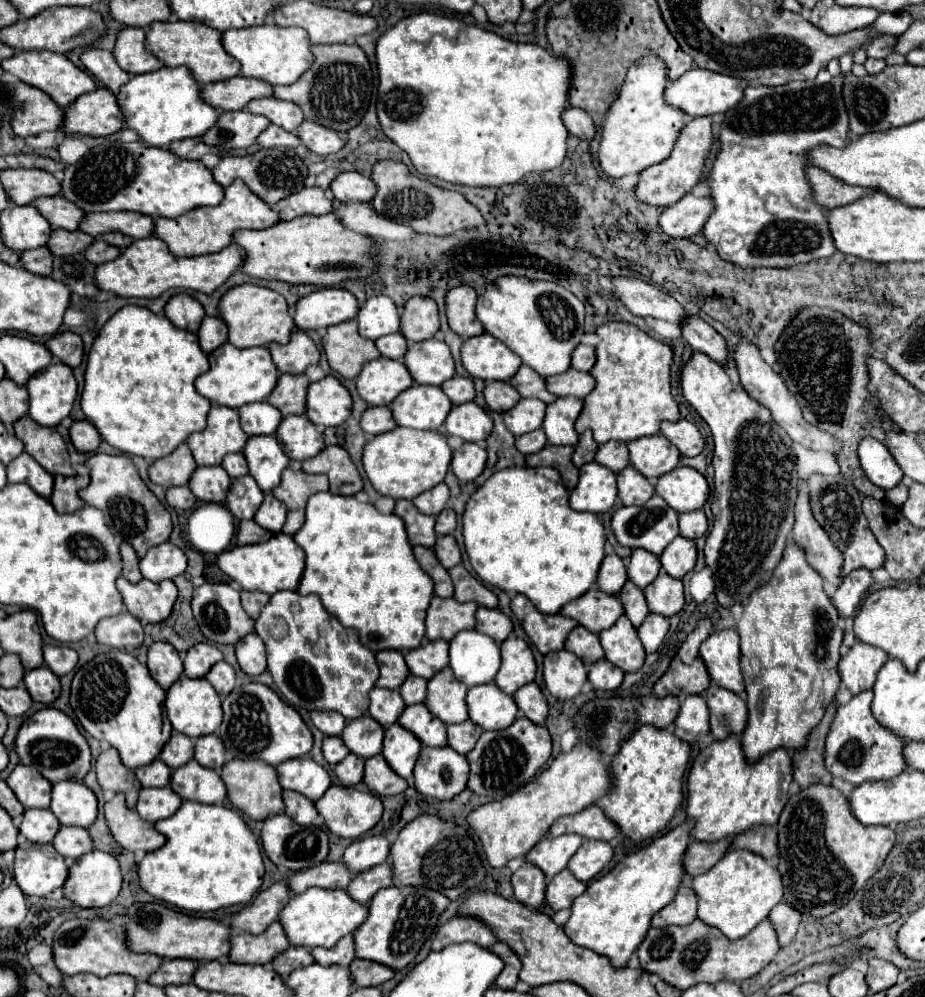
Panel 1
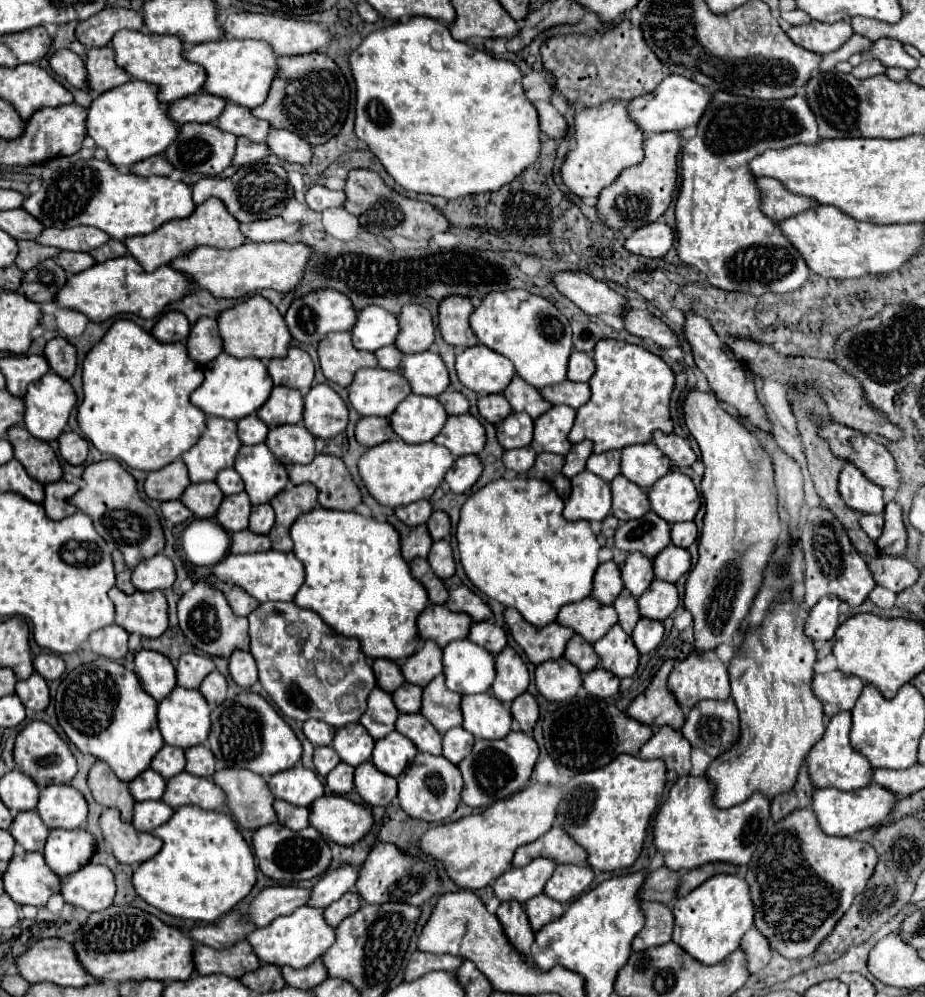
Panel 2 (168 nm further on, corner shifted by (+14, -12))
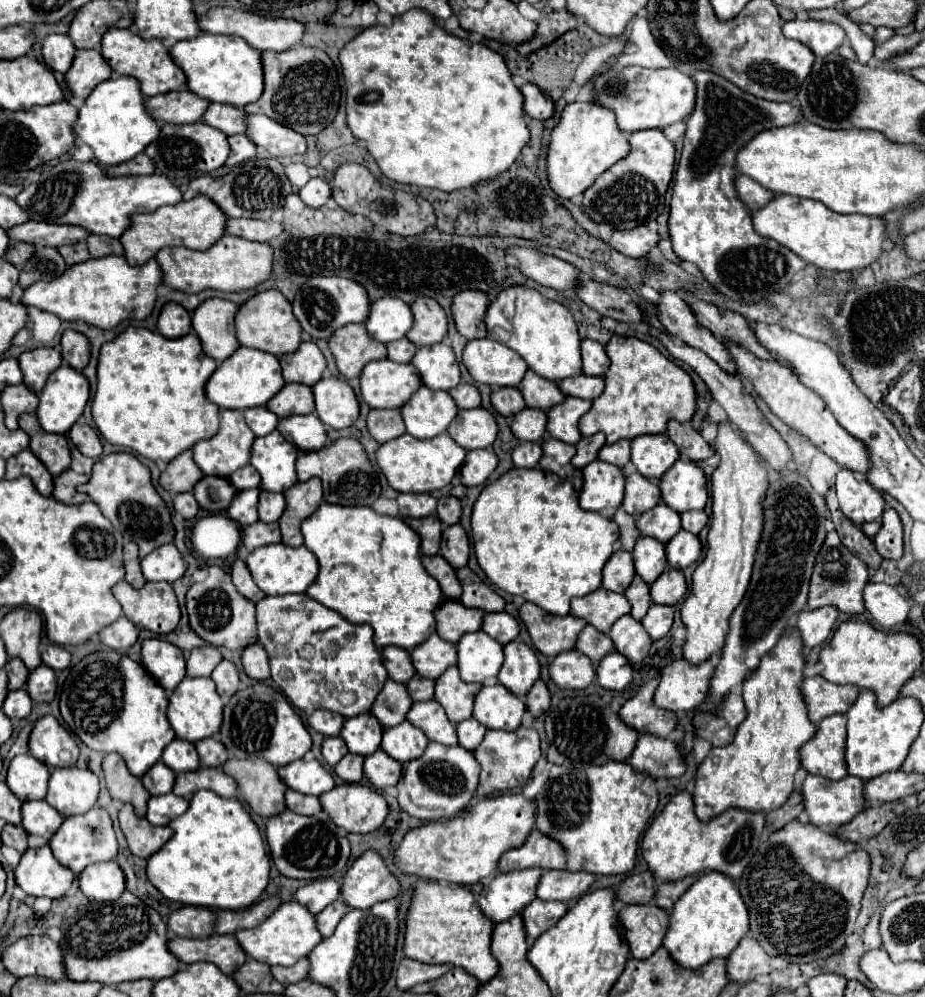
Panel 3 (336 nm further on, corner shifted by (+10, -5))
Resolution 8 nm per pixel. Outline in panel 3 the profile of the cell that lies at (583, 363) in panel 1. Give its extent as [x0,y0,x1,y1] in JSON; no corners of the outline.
[582,339,610,375]

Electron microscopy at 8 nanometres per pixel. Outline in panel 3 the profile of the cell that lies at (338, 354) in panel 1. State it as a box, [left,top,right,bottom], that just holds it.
[328,325,386,379]

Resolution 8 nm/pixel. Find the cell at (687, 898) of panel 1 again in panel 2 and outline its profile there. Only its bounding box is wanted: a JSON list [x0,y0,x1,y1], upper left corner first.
[634,902,674,950]

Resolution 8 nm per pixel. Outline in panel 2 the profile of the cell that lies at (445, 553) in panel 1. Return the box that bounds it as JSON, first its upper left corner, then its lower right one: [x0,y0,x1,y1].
[428,540,454,580]

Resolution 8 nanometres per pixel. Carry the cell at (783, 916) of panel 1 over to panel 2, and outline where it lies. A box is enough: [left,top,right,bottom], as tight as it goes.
[740,928,774,972]

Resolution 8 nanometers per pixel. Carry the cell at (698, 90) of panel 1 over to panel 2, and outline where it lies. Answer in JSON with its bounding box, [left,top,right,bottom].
[630,74,712,134]

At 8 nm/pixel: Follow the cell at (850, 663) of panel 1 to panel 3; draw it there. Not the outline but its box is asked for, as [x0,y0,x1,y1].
[800,675,860,723]

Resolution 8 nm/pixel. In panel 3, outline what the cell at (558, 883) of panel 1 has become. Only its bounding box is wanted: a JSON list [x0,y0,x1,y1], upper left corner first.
[522,899,566,939]

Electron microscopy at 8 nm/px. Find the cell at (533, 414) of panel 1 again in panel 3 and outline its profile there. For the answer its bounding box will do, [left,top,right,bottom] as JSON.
[512,409,546,441]

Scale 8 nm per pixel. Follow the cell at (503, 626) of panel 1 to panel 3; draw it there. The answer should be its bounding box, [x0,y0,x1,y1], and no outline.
[482,611,520,645]

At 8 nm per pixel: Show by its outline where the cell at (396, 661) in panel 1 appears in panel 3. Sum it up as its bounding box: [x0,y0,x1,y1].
[382,647,416,683]

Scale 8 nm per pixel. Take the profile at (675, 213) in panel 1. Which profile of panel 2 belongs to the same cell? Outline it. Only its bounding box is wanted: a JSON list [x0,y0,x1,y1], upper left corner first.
[626,220,674,258]

